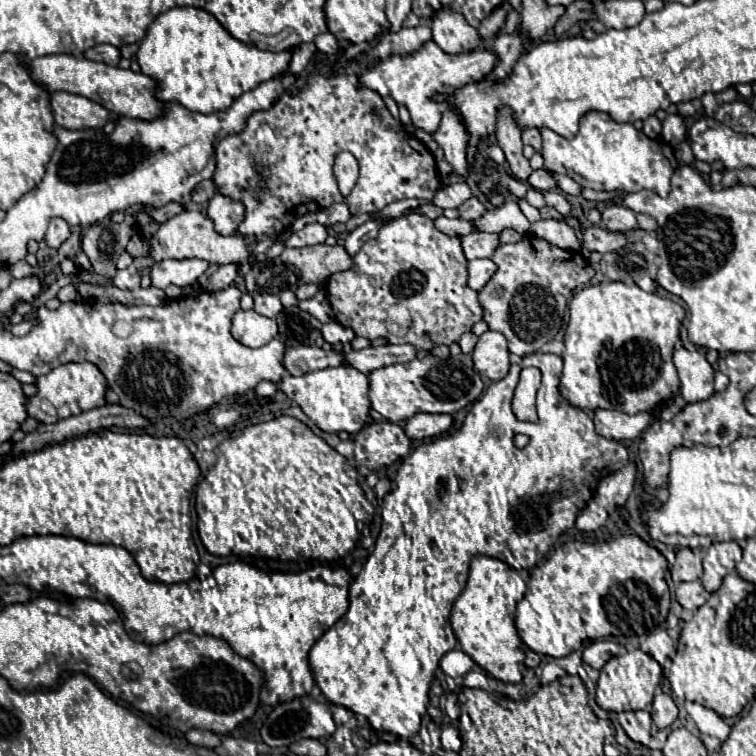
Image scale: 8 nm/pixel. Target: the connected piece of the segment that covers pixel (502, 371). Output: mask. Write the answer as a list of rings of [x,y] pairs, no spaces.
[[[488,330],[480,336],[476,348],[474,348],[474,368],[490,378],[490,380],[502,380],[508,374],[510,360],[508,360],[508,344],[500,332]]]

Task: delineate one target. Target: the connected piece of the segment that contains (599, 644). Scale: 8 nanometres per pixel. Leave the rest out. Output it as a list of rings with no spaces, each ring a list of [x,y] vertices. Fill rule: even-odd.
[[[595,640],[590,643],[584,650],[584,662],[590,664],[592,668],[602,668],[612,656],[620,654],[618,644],[611,640]]]

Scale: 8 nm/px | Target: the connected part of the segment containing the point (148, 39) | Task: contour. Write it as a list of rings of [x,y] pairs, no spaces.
[[[172,8],[150,26],[136,52],[142,74],[156,80],[156,98],[178,102],[192,112],[226,110],[244,92],[286,72],[290,52],[264,52],[232,38],[220,22],[198,8]]]

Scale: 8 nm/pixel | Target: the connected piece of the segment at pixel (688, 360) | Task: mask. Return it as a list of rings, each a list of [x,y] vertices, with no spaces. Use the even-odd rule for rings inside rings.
[[[680,348],[674,352],[674,366],[680,376],[680,388],[686,402],[700,402],[714,394],[714,370],[704,354]]]

